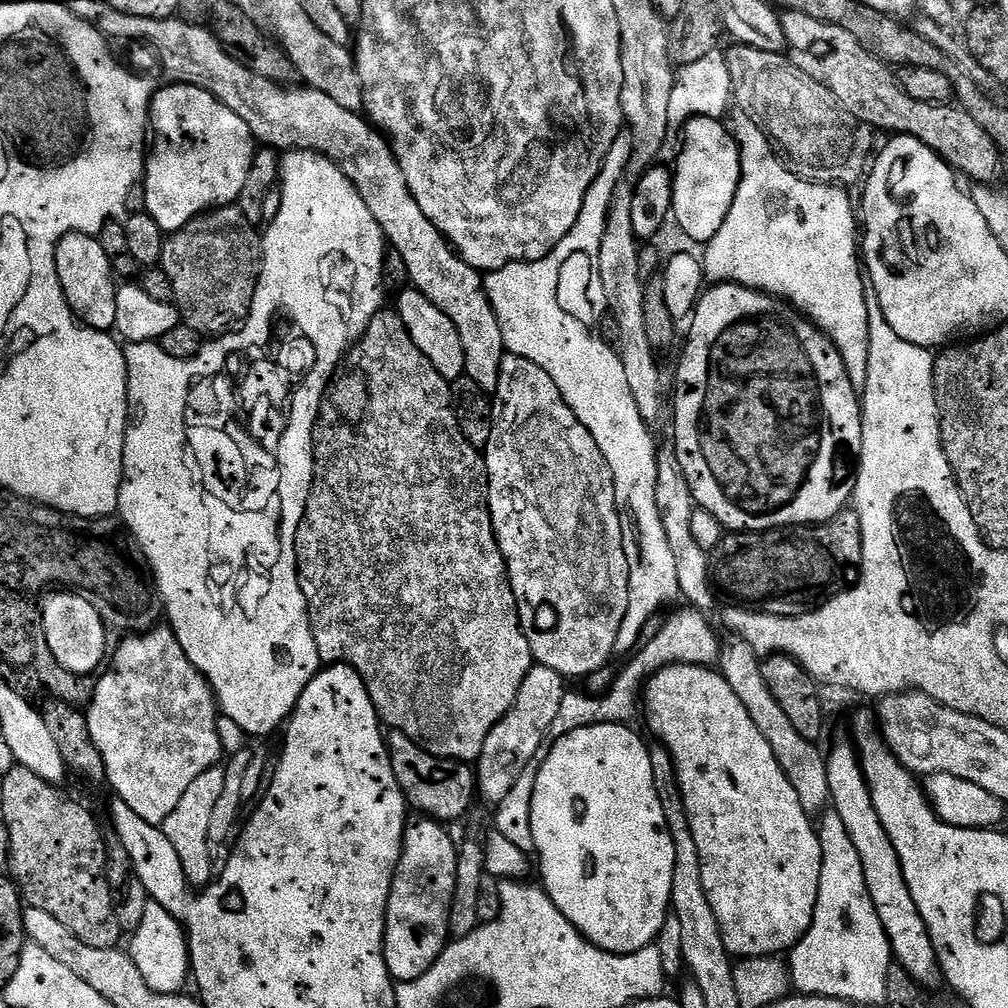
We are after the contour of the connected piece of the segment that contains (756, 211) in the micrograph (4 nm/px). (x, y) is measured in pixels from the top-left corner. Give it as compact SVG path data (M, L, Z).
M739 110L733 111L730 128L736 137L736 145L740 148L740 185L738 194L732 203L730 214L726 214L726 222L722 222L722 230L713 240L708 241L706 251L706 276L709 281L716 284L741 284L747 288L755 288L757 292L767 292L769 296L778 296L787 300L797 312L808 317L817 328L824 331L834 342L834 346L842 354L842 362L846 362L846 370L850 374L850 382L857 390L863 389L868 380L868 359L870 358L870 318L866 310L866 276L862 271L862 252L858 247L858 212L852 209L852 200L847 196L845 189L830 184L818 184L811 180L804 180L795 176L784 165L784 161L776 155L776 149L768 141L766 135L751 118Z

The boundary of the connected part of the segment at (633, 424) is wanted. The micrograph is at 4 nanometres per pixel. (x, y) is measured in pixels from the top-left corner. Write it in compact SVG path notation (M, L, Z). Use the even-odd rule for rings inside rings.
M621 135L610 146L600 167L598 178L590 186L586 194L586 202L582 206L582 214L578 222L558 242L558 246L550 255L541 260L527 264L508 264L502 270L490 272L484 276L484 293L492 303L494 314L498 318L498 326L502 330L505 353L521 356L530 362L537 363L546 370L554 380L562 398L573 408L574 414L593 435L598 449L602 450L606 462L614 478L614 490L617 496L617 510L622 522L622 538L626 558L630 566L630 602L626 610L626 618L622 618L622 626L618 631L616 652L631 653L637 647L642 626L654 618L672 599L680 596L678 586L678 569L674 567L674 554L670 550L670 542L666 542L666 530L662 526L662 514L658 512L656 491L658 490L658 462L656 454L658 443L652 437L653 429L642 418L638 406L634 402L634 394L626 382L626 370L622 370L620 353L612 348L596 333L600 319L608 312L606 290L602 290L602 274L600 273L599 255L602 254L602 234L606 230L608 211L616 193L616 187L624 179L624 172L631 156L631 145L625 135Z

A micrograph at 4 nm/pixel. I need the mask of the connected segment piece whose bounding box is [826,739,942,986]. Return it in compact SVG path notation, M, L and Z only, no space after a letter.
M851 739L838 741L832 753L827 753L826 759L831 807L838 818L842 818L842 826L846 826L850 842L854 842L854 850L858 850L862 874L866 878L866 890L870 894L870 902L874 902L878 922L882 922L882 930L892 947L895 963L907 970L920 985L929 986L942 976L934 942L926 930L926 922L922 922L922 914L918 914L918 906L914 906L910 886L906 886L906 874L902 870L898 850L894 850L894 842L890 842L890 834L886 834L886 826L882 826L882 818L878 818L878 810L874 810L874 798L864 777L855 743Z

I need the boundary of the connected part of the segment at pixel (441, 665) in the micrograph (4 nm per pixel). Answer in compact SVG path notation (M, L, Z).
M381 310L372 319L363 336L347 353L339 376L336 386L331 387L321 405L313 432L316 461L312 471L312 489L304 517L296 531L296 573L308 603L308 617L318 654L325 665L349 664L362 677L376 713L389 729L406 733L422 750L443 760L475 762L482 754L486 734L490 734L510 706L514 706L522 678L526 678L534 663L528 633L525 625L520 625L522 608L511 589L507 564L492 529L485 457L481 449L466 442L458 426L456 412L452 409L451 383L444 380L442 374L434 370L430 358L414 346L414 338L410 338L399 312Z

